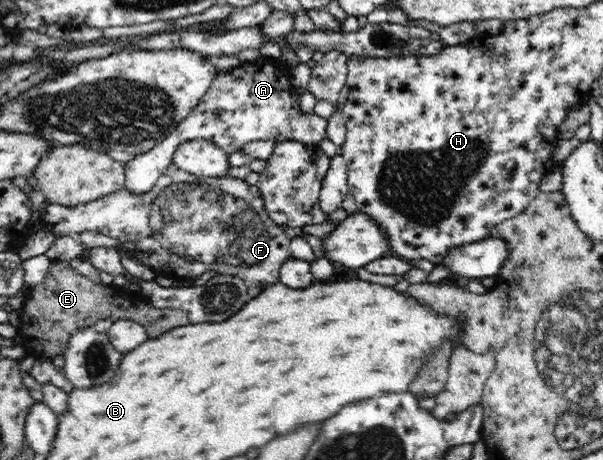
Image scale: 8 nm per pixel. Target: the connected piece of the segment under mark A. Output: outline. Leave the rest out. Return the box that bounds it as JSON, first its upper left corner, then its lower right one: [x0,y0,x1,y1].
[125,58,328,194]

